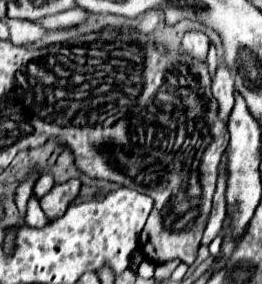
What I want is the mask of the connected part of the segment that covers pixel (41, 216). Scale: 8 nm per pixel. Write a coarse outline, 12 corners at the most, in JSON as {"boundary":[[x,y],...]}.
{"boundary":[[37,198],[27,204],[27,224],[47,224]]}

